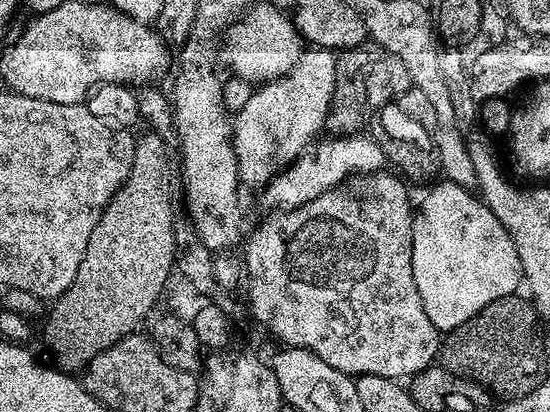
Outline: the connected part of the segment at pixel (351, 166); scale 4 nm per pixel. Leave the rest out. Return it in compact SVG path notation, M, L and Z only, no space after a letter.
M356 133L354 135L344 135L342 137L327 137L327 140L316 142L313 149L299 156L294 163L286 169L280 170L262 188L263 203L267 209L290 209L300 207L309 201L313 201L321 193L333 191L336 187L346 184L352 177L360 173L374 173L384 166L385 156L382 147L374 138L366 139L366 134Z

